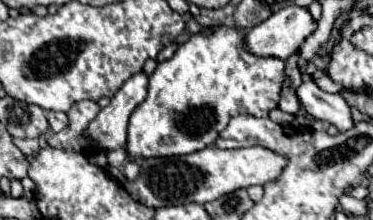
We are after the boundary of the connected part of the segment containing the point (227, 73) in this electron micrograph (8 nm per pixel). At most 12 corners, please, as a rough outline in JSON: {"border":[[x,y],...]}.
{"border":[[195,32],[129,118],[131,158],[211,146],[279,104],[281,58]]}

